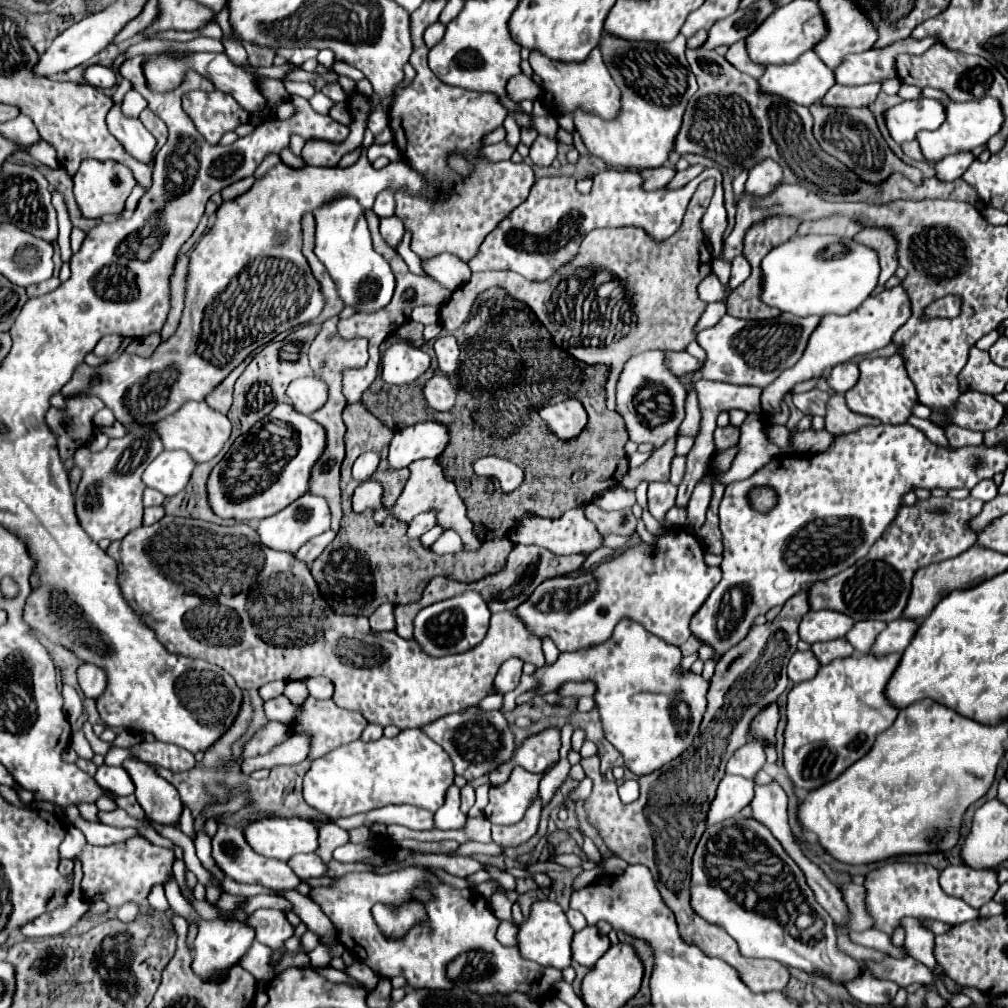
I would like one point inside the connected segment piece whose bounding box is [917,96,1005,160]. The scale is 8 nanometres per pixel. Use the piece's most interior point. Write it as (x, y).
(969, 124)

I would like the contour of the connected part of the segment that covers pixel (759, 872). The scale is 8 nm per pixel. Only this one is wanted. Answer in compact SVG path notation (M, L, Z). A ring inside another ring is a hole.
M729 818L705 830L693 854L691 908L709 924L721 926L739 944L745 958L777 960L785 966L829 976L837 984L855 978L863 964L877 978L893 980L901 988L934 981L931 970L909 956L863 962L837 950L835 924L813 898L801 868L785 854L777 838L753 818Z

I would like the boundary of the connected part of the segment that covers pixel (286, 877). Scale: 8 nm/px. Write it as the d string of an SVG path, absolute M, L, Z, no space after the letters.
M219 822L217 824L217 832L213 836L213 850L211 856L215 860L215 864L225 872L225 876L233 878L235 882L247 882L247 884L261 884L265 888L271 890L283 890L283 888L295 888L301 880L295 876L295 872L287 866L287 862L281 860L269 860L269 858L261 858L259 854L253 854L253 850L249 850L249 844L245 842L243 834L239 828L227 824L227 822Z

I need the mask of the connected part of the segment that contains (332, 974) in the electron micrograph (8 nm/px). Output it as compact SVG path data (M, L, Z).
M323 968L323 970L319 970L323 976L327 976L331 982L353 982L353 984L357 984L359 986L359 982L355 982L353 978L349 978L349 976L345 976L341 970L335 970L335 968Z

